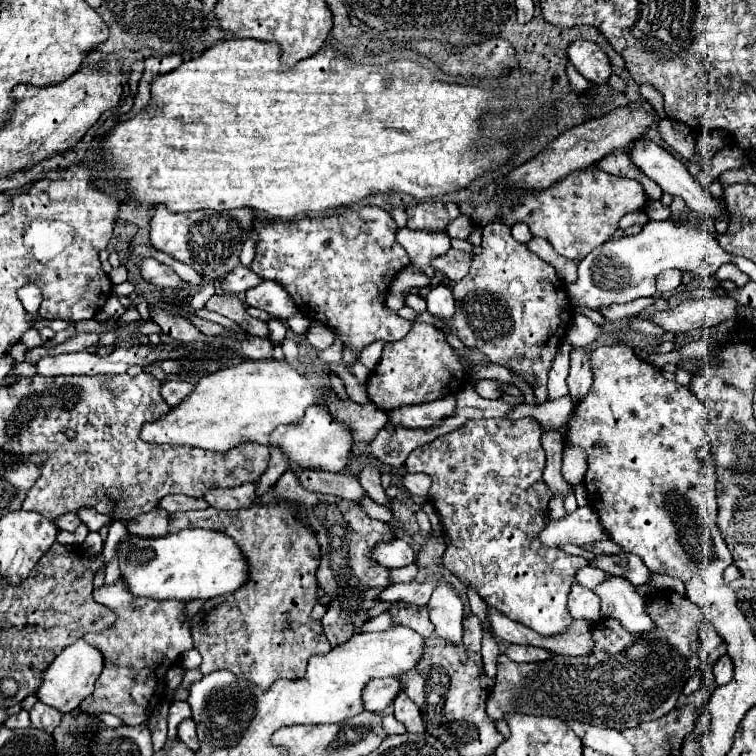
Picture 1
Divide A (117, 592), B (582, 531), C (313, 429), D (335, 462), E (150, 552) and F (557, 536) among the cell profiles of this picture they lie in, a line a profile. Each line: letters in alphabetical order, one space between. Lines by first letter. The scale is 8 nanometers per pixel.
A
B F
C D
E

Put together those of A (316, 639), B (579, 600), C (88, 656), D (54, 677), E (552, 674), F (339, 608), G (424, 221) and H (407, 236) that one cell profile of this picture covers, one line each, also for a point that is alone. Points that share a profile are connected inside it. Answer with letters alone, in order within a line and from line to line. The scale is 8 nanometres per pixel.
A
B
C D
E
F
G
H

